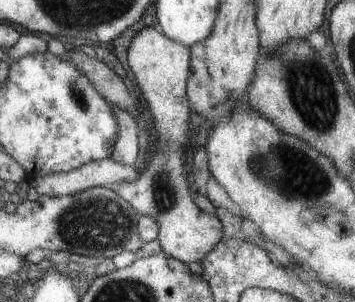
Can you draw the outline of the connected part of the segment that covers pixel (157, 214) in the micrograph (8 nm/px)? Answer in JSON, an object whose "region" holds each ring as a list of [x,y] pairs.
{"region":[[[141,28],[128,45],[127,65],[147,103],[153,125],[151,144],[145,167],[138,170],[137,180],[119,184],[116,193],[128,202],[138,216],[150,216],[158,225],[156,240],[165,254],[189,264],[201,260],[223,239],[222,227],[216,216],[200,210],[192,200],[193,188],[186,173],[185,149],[189,148],[190,104],[185,94],[189,71],[189,48],[173,42],[159,29]]]}

